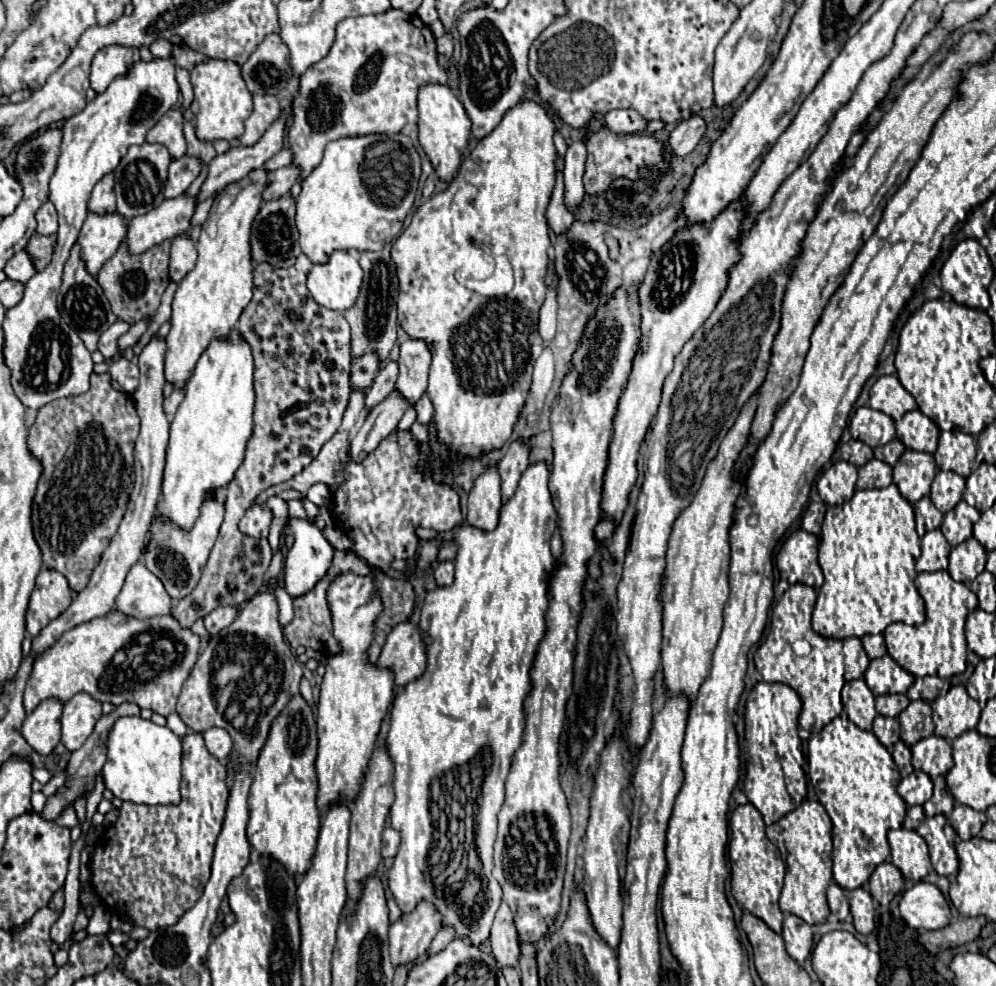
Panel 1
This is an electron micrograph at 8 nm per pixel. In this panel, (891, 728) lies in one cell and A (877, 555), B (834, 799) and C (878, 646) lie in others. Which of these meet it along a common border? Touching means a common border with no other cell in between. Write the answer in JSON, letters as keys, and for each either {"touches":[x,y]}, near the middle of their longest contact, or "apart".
{"A":"apart","B":{"touches":[880,741]},"C":"apart"}

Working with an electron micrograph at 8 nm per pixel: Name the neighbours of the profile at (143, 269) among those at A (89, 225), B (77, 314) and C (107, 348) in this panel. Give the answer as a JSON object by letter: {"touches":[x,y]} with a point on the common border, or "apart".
{"A":{"touches":[108,259]},"B":{"touches":[106,298]},"C":{"touches":[123,321]}}

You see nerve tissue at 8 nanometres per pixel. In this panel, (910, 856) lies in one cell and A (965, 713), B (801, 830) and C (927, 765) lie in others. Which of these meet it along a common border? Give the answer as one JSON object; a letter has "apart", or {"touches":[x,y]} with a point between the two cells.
{"A":"apart","B":"apart","C":"apart"}

